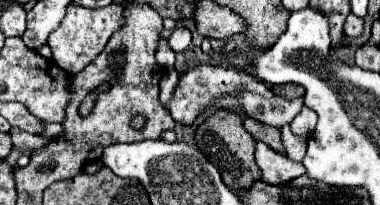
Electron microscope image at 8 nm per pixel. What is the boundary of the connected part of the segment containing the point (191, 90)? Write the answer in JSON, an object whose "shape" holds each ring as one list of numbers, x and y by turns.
{"shape":[[199,65,189,69,181,79,179,85,175,89,173,101,167,105,167,111,171,113,171,117,183,125,191,125,195,121,195,117,199,115,199,111,209,105,215,97,223,95,223,93,233,93,241,97,241,107,245,111,245,115,259,119,261,123,267,123,271,127,283,127,285,123,291,123,293,117,303,109,303,97,299,99,280,99,273,91,263,82,257,81,251,75,239,73,235,69,227,69,227,67,211,67,211,65]]}

